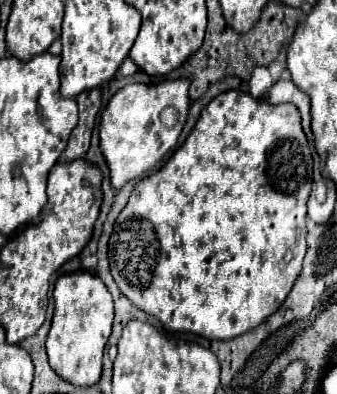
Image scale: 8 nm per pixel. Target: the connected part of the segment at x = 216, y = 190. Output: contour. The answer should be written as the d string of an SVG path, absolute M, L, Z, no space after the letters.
M227 90L219 96L215 96L201 112L195 128L187 136L187 140L169 156L169 160L163 164L161 170L153 172L151 176L143 178L127 206L121 210L115 230L109 238L109 264L111 274L119 286L119 290L143 312L155 316L161 320L161 324L167 330L173 332L193 332L203 338L211 340L229 340L235 338L247 330L257 328L267 316L271 316L287 298L291 292L307 252L305 242L305 216L307 216L307 198L311 192L311 174L313 174L313 156L305 138L305 132L301 128L301 116L299 110L293 104L269 104L267 100L257 100L249 92L241 90Z

